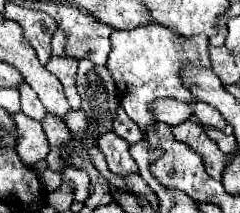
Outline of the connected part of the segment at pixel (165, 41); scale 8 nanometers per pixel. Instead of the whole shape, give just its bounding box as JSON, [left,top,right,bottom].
[108,24,210,134]

